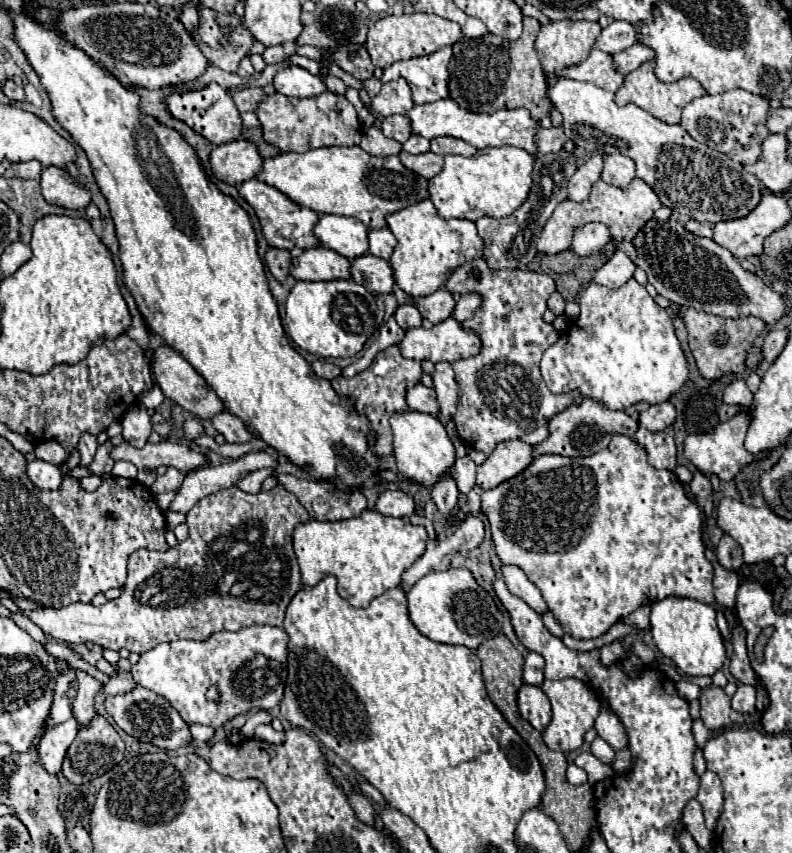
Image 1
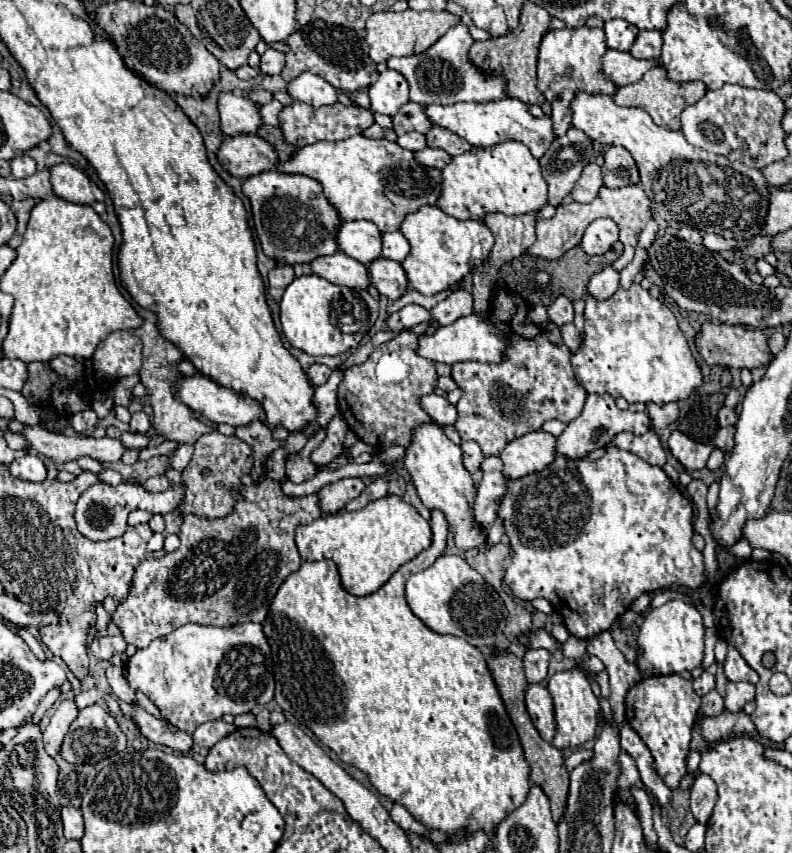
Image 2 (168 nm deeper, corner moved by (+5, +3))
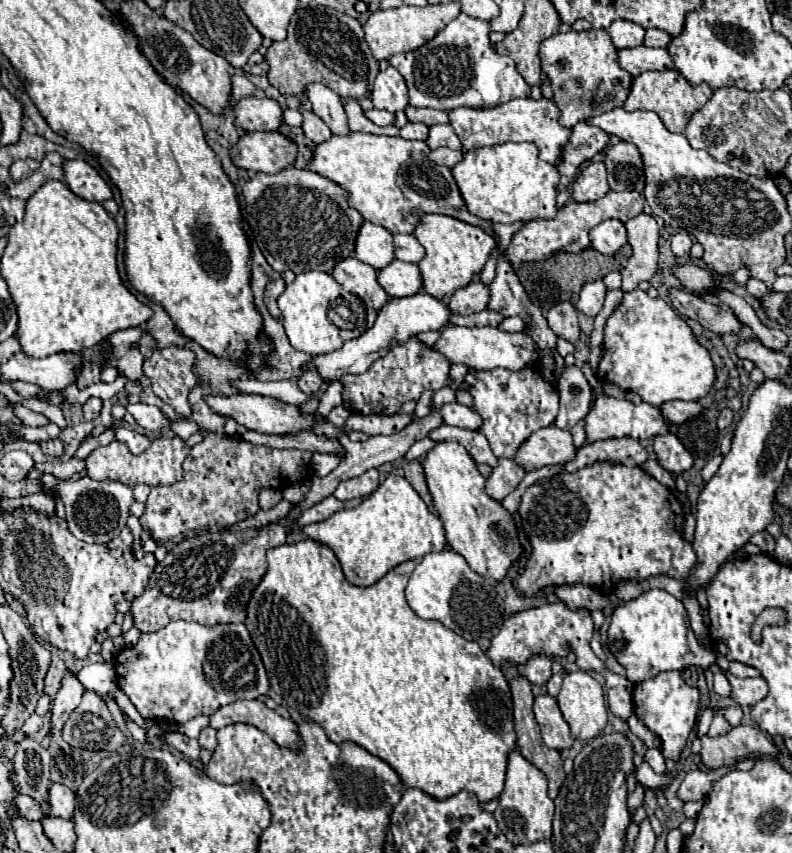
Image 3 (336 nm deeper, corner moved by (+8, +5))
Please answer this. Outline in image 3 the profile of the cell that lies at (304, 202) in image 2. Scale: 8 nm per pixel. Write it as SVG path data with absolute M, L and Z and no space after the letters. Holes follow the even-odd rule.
M288 167L276 175L256 173L242 187L246 199L246 221L254 241L270 267L278 273L306 271L330 273L334 265L354 255L354 243L362 227L362 213L348 211L348 193L338 183L310 171Z

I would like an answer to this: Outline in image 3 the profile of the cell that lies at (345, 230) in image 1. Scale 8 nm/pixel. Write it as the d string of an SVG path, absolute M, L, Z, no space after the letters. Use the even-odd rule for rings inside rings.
M364 221L356 239L354 257L372 265L374 269L384 269L394 261L394 243L392 233L382 225Z

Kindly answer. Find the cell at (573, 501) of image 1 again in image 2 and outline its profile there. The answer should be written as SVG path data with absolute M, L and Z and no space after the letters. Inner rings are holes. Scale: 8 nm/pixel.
M609 445L605 455L595 461L557 455L543 471L509 479L497 515L503 519L513 549L513 561L505 571L507 585L525 601L545 597L561 615L569 635L577 639L589 639L611 629L613 621L643 593L671 585L699 589L705 583L703 555L691 541L693 509L689 499L679 493L661 467L653 467L615 445Z

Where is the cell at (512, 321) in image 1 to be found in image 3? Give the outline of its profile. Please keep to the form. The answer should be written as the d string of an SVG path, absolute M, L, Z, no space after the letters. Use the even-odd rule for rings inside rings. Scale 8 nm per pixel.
M536 365L526 371L480 371L476 385L470 387L470 393L474 397L474 409L484 419L480 431L488 437L496 457L514 459L518 447L534 431L552 425L558 415L558 389L542 379Z

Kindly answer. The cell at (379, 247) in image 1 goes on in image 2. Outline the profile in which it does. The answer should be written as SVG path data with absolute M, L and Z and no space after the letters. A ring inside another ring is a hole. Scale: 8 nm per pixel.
M399 231L381 233L381 243L383 243L381 257L387 257L387 259L393 259L393 261L401 263L409 253L409 243Z

